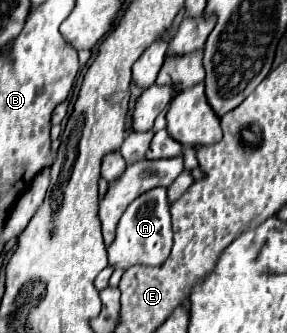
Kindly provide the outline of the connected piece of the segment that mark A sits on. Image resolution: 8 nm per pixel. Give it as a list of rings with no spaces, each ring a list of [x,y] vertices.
[[[156,187],[146,191],[146,195],[140,195],[126,207],[118,229],[116,239],[108,247],[108,263],[112,267],[128,269],[132,265],[160,265],[168,255],[172,247],[172,231],[170,231],[170,211],[168,211],[168,199],[166,199],[166,187]]]

